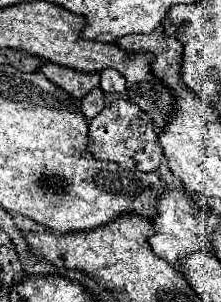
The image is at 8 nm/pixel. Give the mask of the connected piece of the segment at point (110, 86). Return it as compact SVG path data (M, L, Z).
M115 69L101 71L101 89L105 93L123 93L125 91L125 77Z

